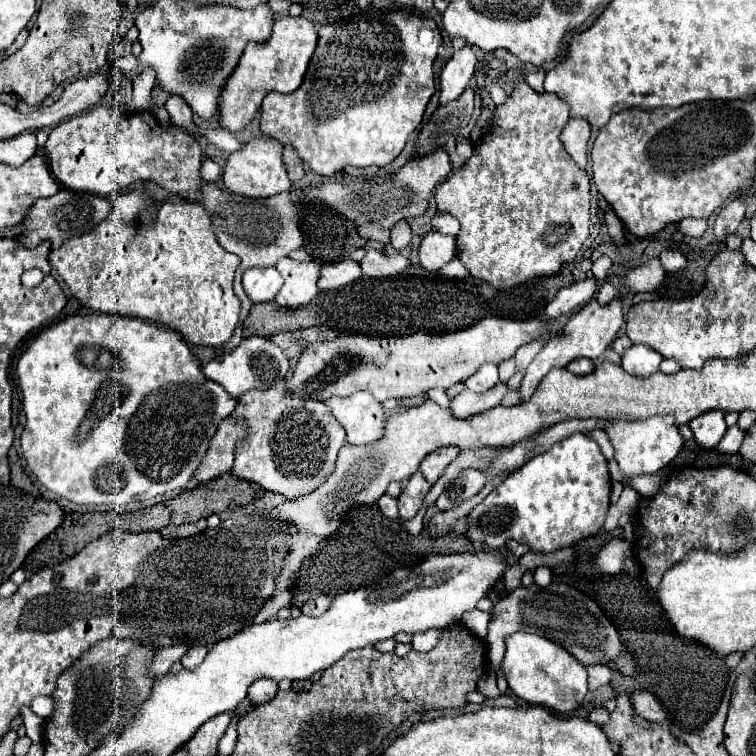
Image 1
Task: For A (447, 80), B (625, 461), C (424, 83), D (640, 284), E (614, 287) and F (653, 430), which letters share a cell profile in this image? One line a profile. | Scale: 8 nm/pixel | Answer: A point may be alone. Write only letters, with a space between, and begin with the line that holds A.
A
B F
C
D E

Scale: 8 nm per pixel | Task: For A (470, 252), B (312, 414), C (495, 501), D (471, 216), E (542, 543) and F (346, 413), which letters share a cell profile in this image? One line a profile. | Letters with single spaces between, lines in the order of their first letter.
A D
B
C E
F

